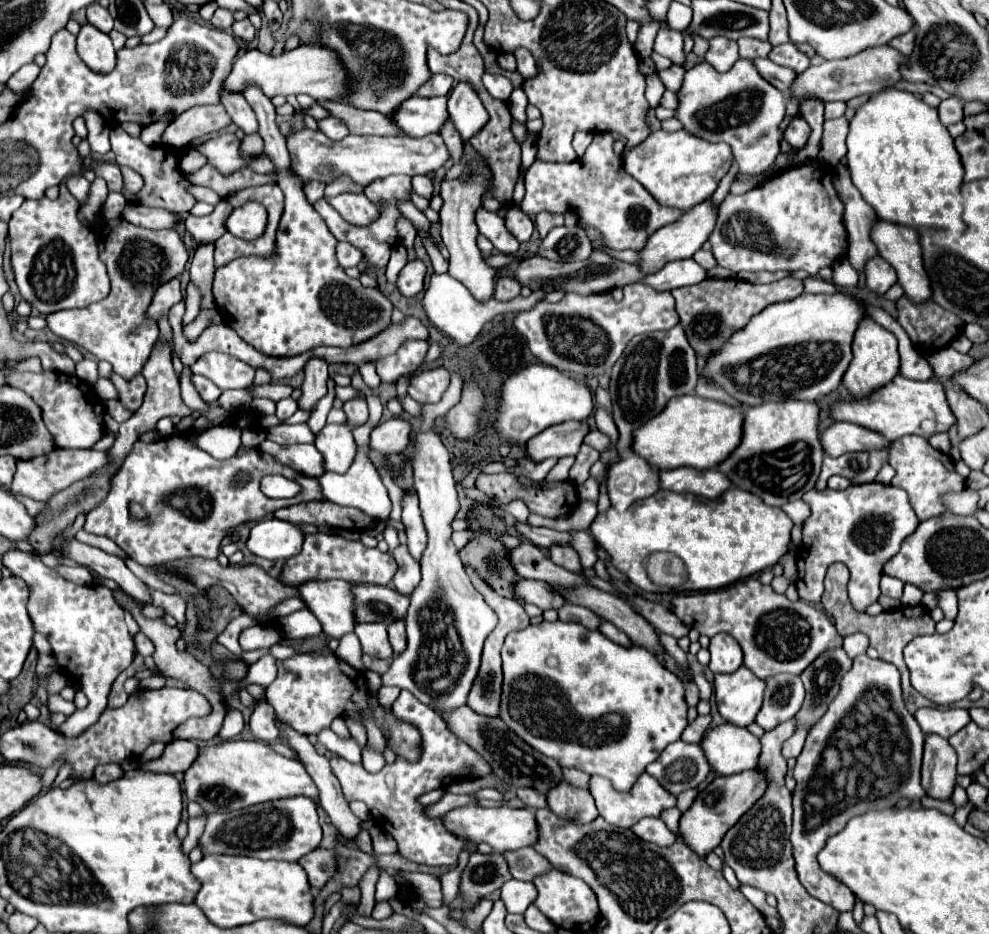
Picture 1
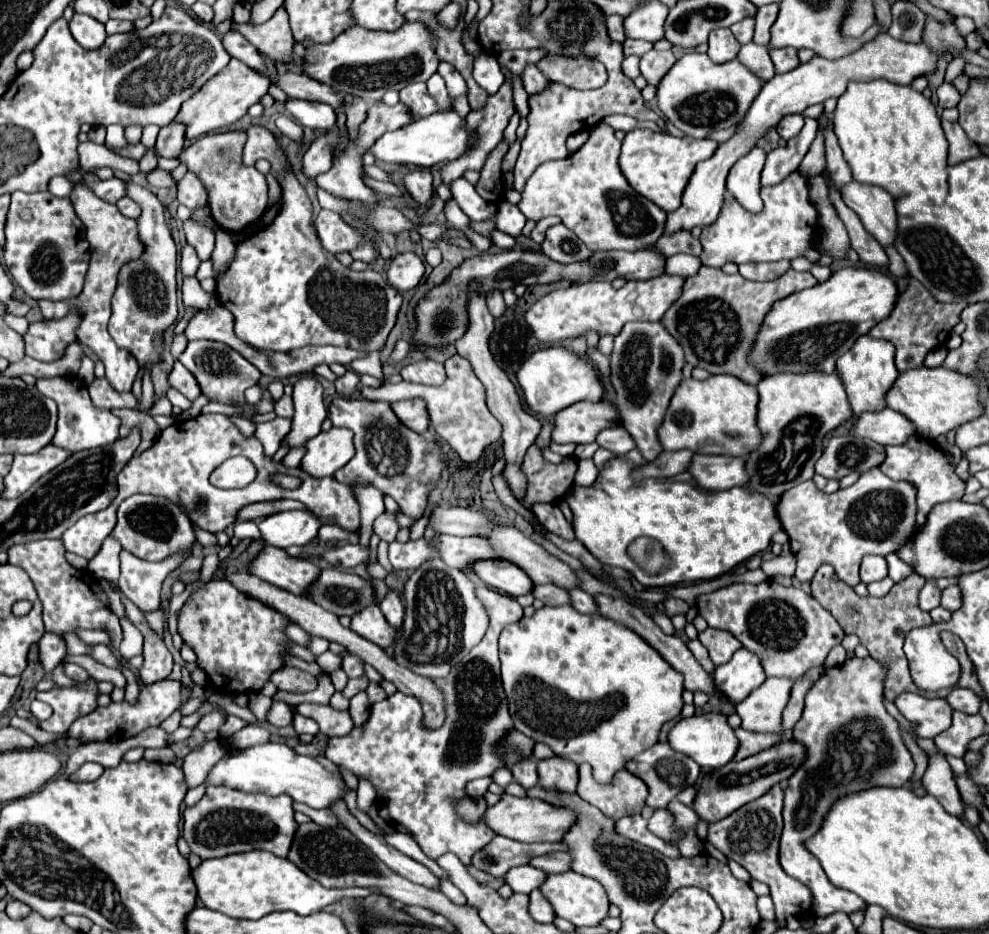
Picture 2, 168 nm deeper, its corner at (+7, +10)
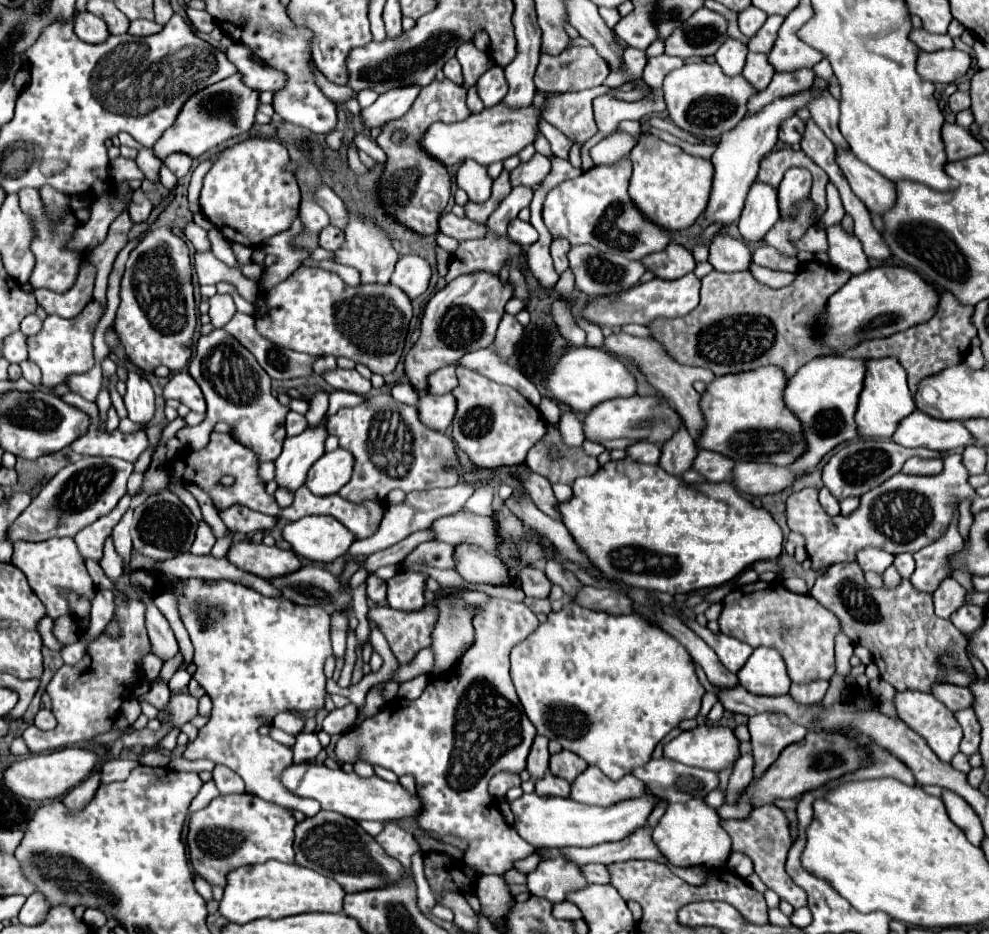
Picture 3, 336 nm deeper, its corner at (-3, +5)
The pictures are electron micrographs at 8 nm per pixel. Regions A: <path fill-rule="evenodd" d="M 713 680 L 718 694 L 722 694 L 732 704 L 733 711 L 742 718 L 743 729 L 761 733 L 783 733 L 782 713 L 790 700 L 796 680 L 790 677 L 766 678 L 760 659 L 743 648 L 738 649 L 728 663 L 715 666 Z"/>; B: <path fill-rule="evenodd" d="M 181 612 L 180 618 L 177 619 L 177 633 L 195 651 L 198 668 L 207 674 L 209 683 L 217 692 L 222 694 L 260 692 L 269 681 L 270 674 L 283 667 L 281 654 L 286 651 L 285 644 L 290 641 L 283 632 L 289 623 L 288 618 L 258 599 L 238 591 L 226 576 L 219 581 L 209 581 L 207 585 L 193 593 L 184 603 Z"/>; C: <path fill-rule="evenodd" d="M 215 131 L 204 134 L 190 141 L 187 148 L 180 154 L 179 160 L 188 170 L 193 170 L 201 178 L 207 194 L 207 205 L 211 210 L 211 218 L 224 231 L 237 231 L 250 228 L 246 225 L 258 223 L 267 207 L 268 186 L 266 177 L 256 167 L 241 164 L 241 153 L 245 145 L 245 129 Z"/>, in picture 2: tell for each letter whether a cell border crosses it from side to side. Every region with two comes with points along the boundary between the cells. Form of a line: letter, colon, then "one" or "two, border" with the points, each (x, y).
A: two, border (766, 678), (749, 693), (733, 707)
B: one
C: one

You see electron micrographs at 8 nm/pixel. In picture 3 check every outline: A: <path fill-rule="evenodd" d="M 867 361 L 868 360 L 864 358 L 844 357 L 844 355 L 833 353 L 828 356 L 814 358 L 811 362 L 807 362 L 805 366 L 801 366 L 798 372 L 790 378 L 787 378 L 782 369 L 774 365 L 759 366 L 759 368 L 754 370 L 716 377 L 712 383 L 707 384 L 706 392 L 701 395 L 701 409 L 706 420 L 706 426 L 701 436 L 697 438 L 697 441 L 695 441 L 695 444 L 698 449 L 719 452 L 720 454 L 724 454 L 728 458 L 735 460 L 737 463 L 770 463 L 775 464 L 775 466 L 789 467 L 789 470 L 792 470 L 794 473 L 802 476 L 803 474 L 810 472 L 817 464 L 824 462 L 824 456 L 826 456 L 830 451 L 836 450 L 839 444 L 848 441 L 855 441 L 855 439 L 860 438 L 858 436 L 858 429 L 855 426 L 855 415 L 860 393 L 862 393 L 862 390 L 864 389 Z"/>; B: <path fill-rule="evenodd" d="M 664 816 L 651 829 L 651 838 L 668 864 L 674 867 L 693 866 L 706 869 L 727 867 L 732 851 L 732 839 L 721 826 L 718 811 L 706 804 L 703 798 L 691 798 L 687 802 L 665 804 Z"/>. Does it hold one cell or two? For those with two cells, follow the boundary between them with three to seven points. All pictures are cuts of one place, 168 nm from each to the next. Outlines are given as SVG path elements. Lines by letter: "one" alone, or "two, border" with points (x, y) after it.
A: two, border (789, 378), (783, 390), (784, 402), (801, 422), (806, 441), (805, 450), (789, 467)
B: one

